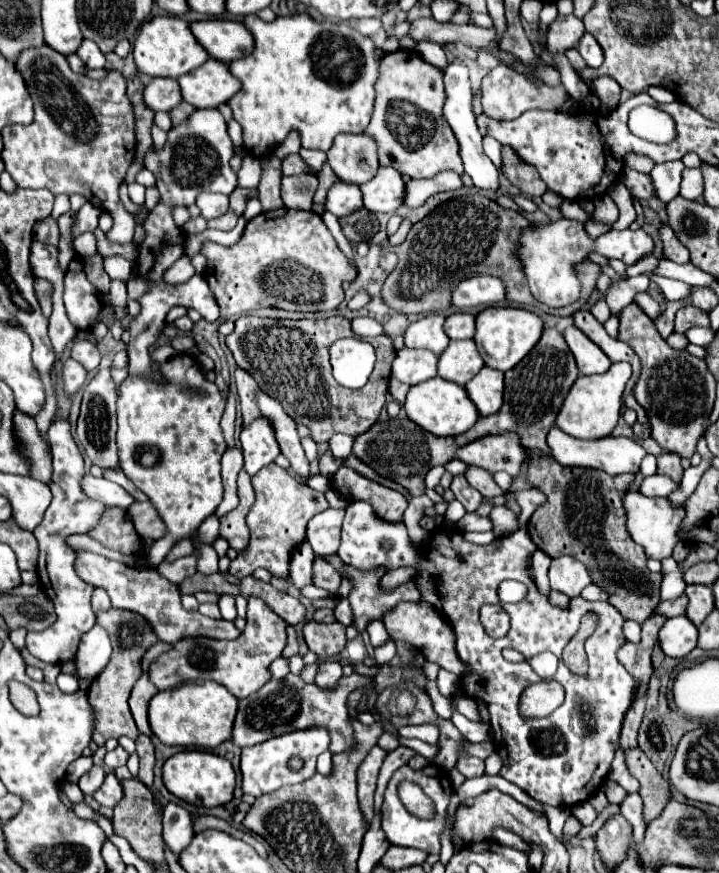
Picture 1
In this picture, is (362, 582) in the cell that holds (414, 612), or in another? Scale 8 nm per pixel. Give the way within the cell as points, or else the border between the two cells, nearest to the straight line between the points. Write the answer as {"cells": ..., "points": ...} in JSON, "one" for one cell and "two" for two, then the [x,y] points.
{"cells":"two","points":[[382,621],[384,616],[396,608],[401,601],[420,602]]}

